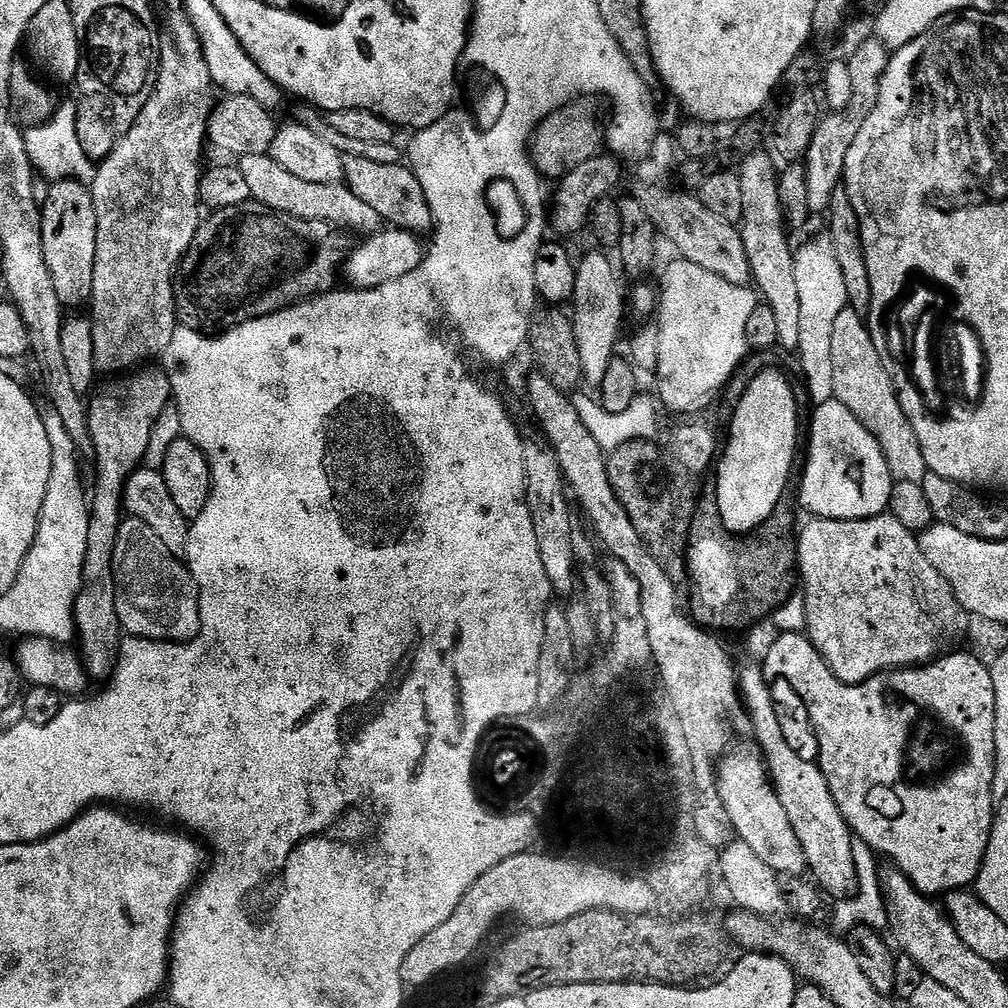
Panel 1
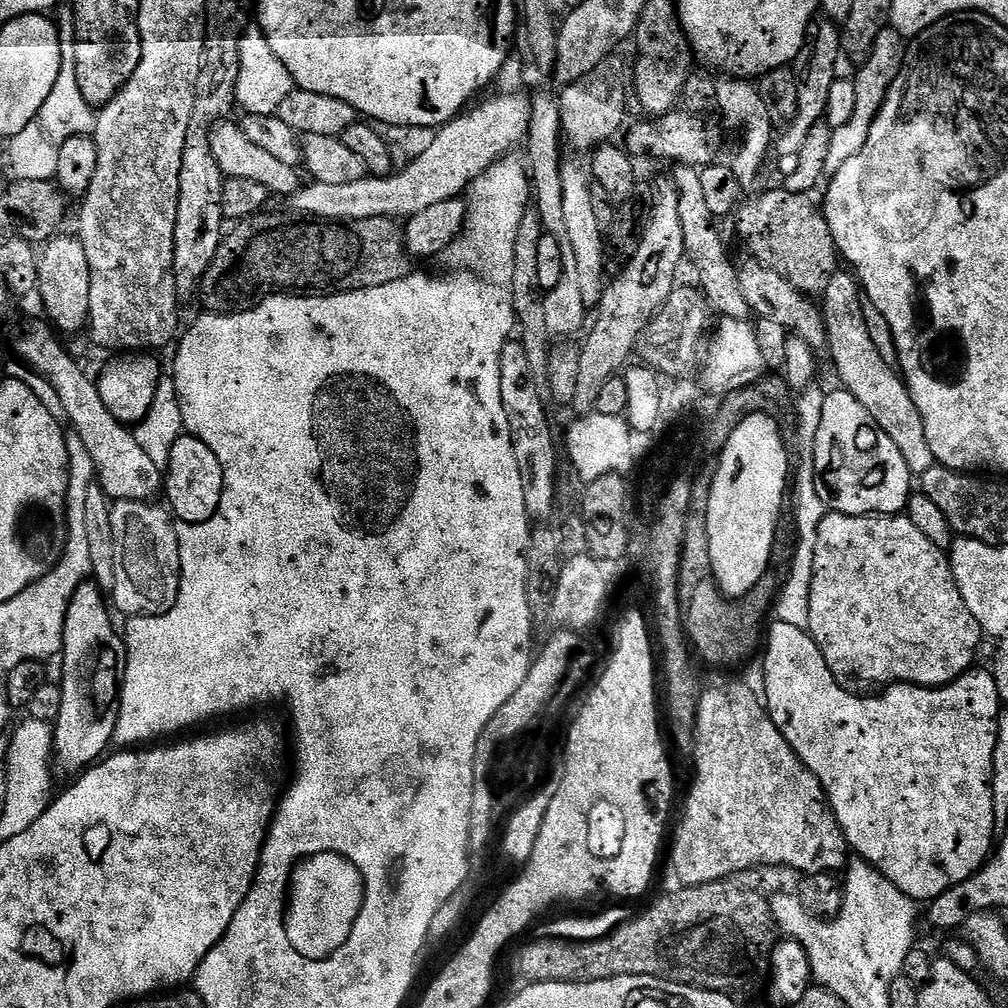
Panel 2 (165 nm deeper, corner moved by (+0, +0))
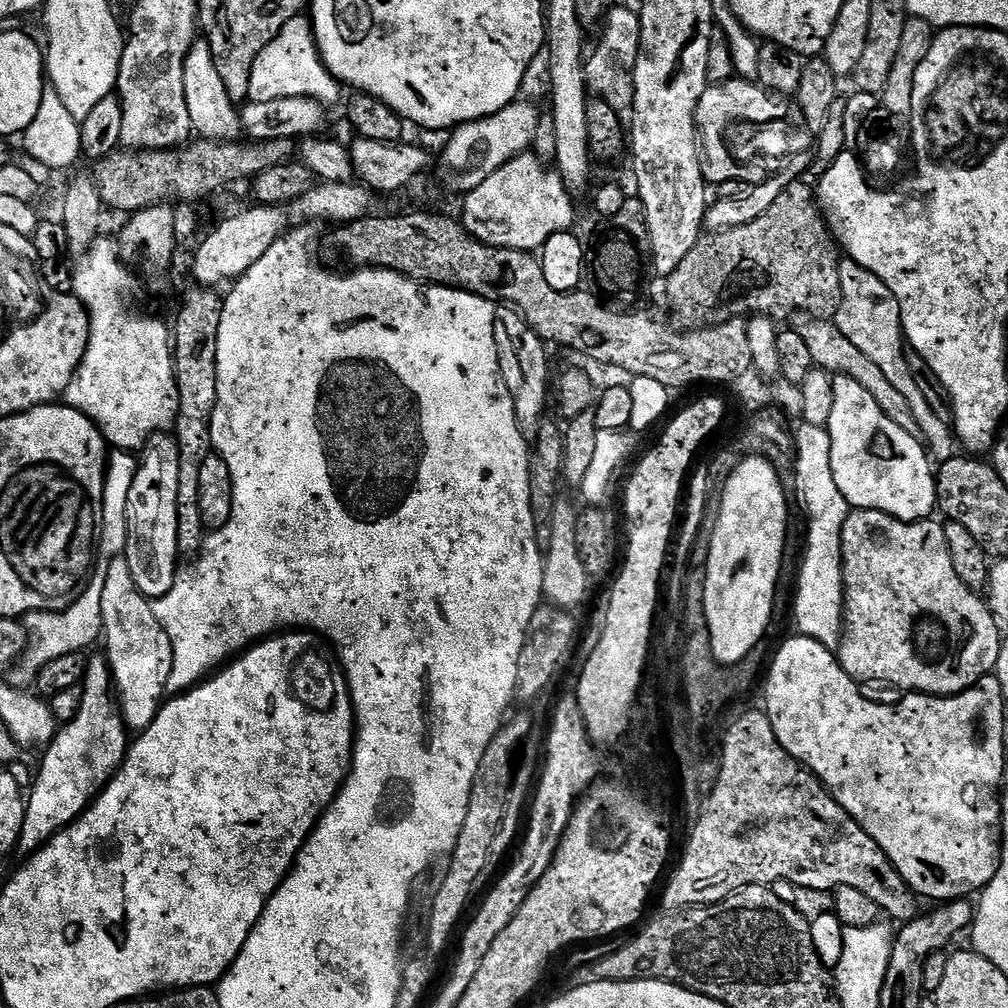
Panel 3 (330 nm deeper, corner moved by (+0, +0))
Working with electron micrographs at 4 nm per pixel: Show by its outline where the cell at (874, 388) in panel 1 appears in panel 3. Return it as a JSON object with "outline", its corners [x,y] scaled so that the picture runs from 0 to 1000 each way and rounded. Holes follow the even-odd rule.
{"outline":[[[837,256],[833,260],[833,303],[827,314],[827,320],[833,324],[835,331],[859,351],[879,371],[883,383],[887,383],[903,401],[903,407],[915,426],[915,437],[919,447],[930,461],[938,460],[950,448],[950,438],[945,426],[938,419],[935,419],[919,399],[918,392],[911,387],[907,374],[901,362],[901,349],[897,335],[897,324],[893,321],[893,305],[879,288],[877,281],[863,268],[851,264],[847,259]]]}

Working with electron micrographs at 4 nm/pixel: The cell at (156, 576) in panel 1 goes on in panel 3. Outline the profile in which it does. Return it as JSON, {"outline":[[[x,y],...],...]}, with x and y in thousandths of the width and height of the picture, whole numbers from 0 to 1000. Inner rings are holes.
{"outline":[[[156,431],[148,435],[137,452],[138,460],[125,494],[125,518],[127,533],[122,553],[129,562],[129,569],[133,573],[133,581],[148,596],[162,595],[165,589],[175,580],[177,563],[175,559],[181,555],[177,542],[177,442],[174,436],[167,431]]]}

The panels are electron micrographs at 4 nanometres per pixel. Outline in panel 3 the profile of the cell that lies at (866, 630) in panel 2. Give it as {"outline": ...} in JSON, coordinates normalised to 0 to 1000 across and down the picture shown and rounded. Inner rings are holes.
{"outline":[[[858,504],[842,507],[839,518],[835,522],[835,562],[837,563],[837,614],[831,640],[831,654],[835,665],[839,665],[839,669],[843,669],[845,675],[856,677],[858,680],[859,678],[882,679],[885,683],[894,683],[894,688],[897,688],[948,690],[962,681],[966,681],[976,671],[987,668],[994,634],[993,620],[985,611],[979,598],[969,588],[964,587],[954,573],[950,573],[950,565],[946,565],[946,554],[942,554],[942,542],[938,542],[938,530],[934,517],[929,517],[929,514],[892,516],[878,508]]]}

